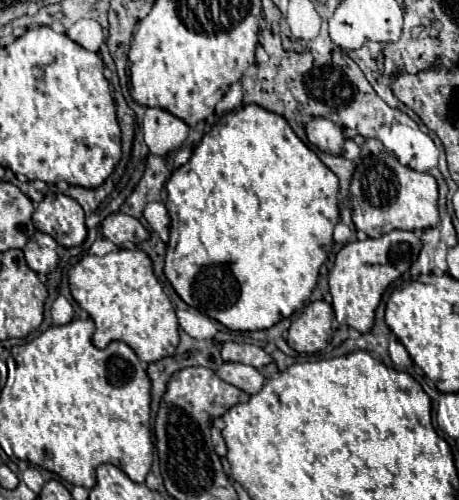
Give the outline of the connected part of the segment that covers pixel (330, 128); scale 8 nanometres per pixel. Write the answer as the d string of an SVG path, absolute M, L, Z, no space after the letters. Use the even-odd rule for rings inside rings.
M315 117L309 119L305 123L305 133L311 145L315 145L319 151L331 153L331 155L339 155L343 149L343 129L335 123L331 123L329 119L323 117Z

